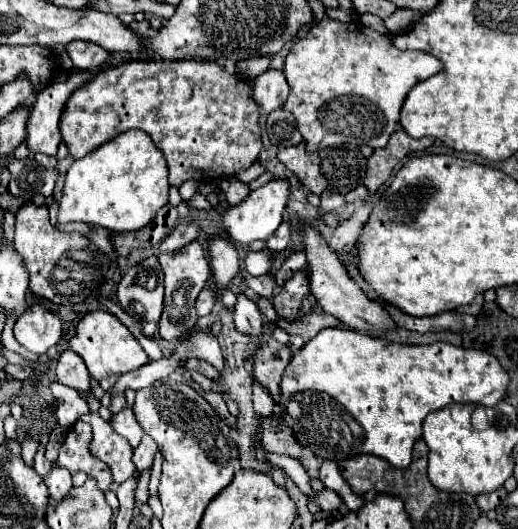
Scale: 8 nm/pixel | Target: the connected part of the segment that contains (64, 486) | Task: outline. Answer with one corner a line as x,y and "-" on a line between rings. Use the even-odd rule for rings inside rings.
53,468
53,472
45,476
45,484
49,488
49,496
53,502
61,502
61,498
65,498
65,494
69,494
69,490
73,488
71,474
63,468

